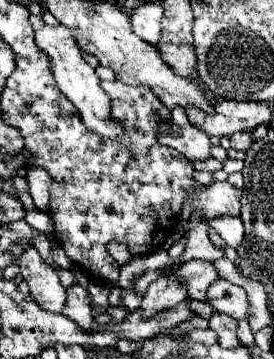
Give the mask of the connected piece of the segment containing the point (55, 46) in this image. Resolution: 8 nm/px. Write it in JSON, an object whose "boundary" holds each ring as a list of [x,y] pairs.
{"boundary":[[[56,25],[56,27],[42,27],[38,33],[36,33],[36,45],[48,55],[50,59],[50,65],[54,69],[54,77],[58,77],[56,85],[60,87],[60,91],[76,105],[78,113],[80,113],[80,119],[84,121],[84,125],[106,137],[106,139],[116,139],[116,137],[122,137],[124,135],[124,127],[112,119],[112,111],[110,111],[110,97],[108,93],[104,93],[104,89],[100,87],[100,79],[98,75],[94,73],[94,69],[84,61],[78,45],[76,45],[76,39],[74,39],[74,29],[68,29],[64,25]]]}

